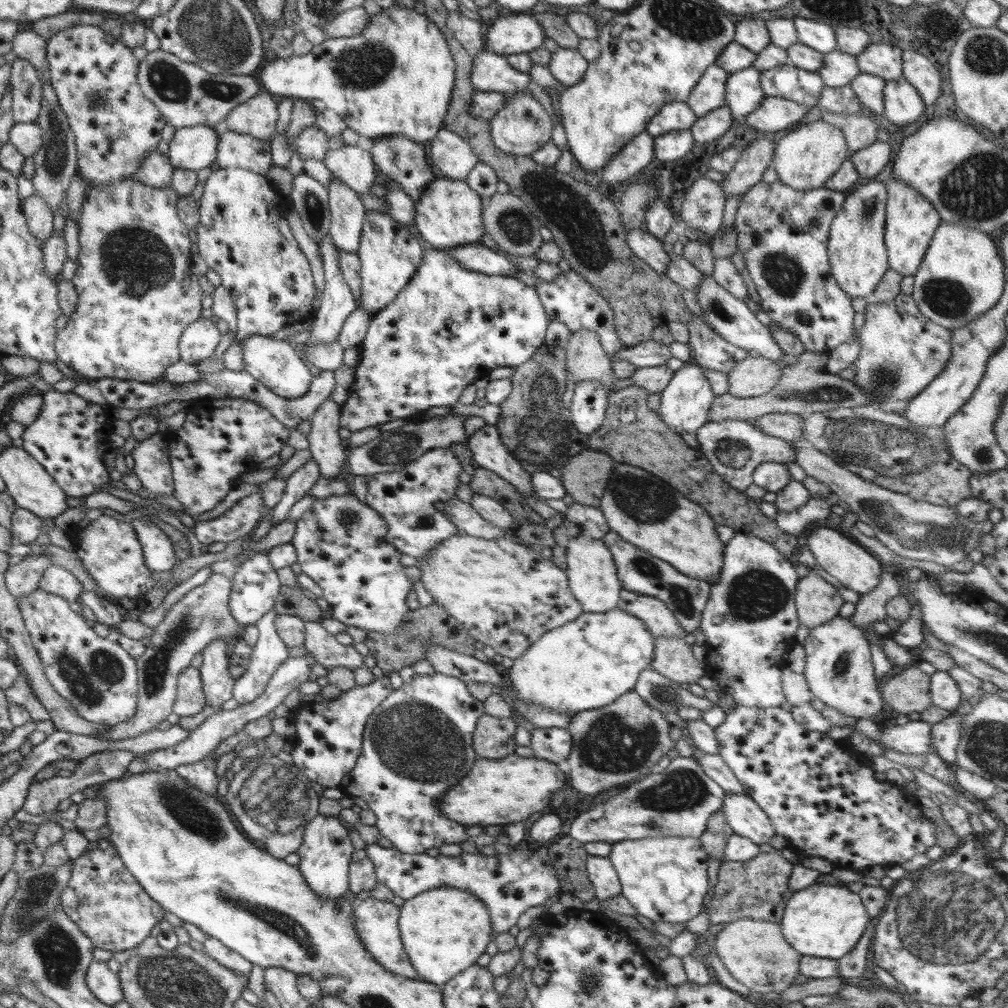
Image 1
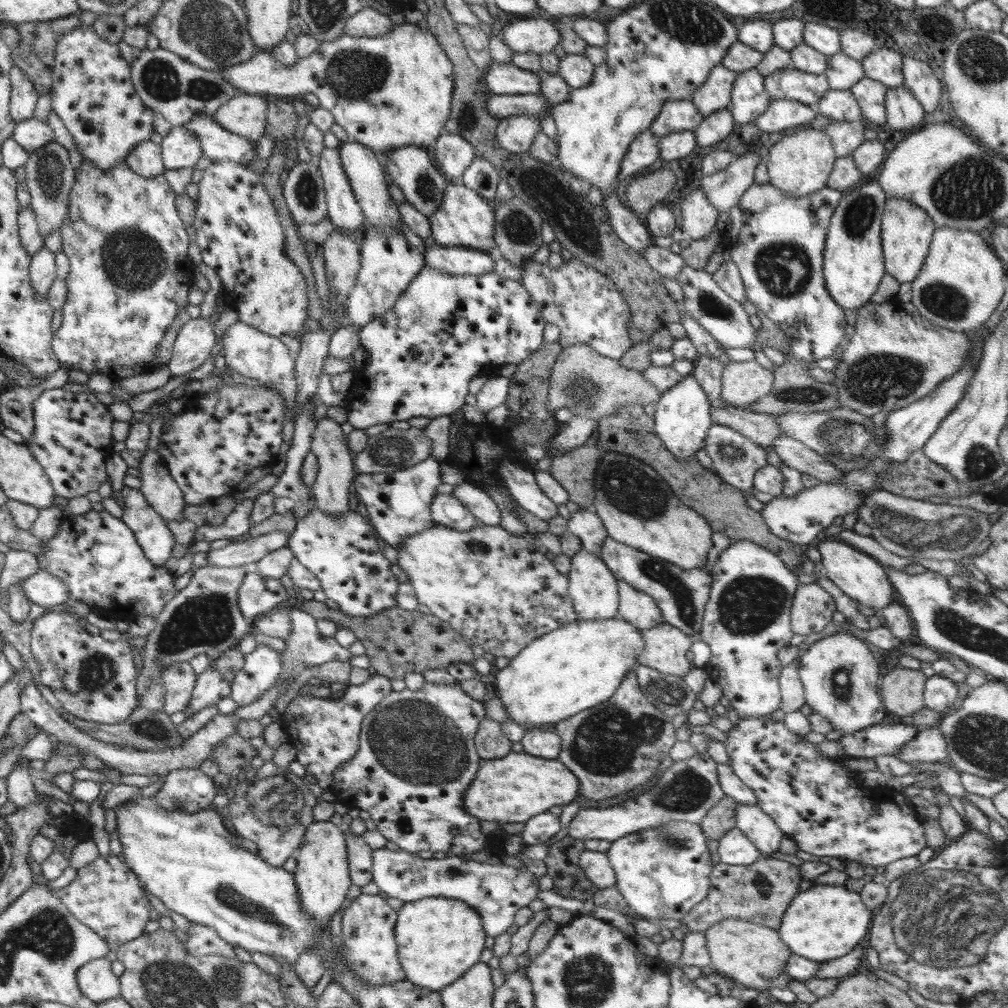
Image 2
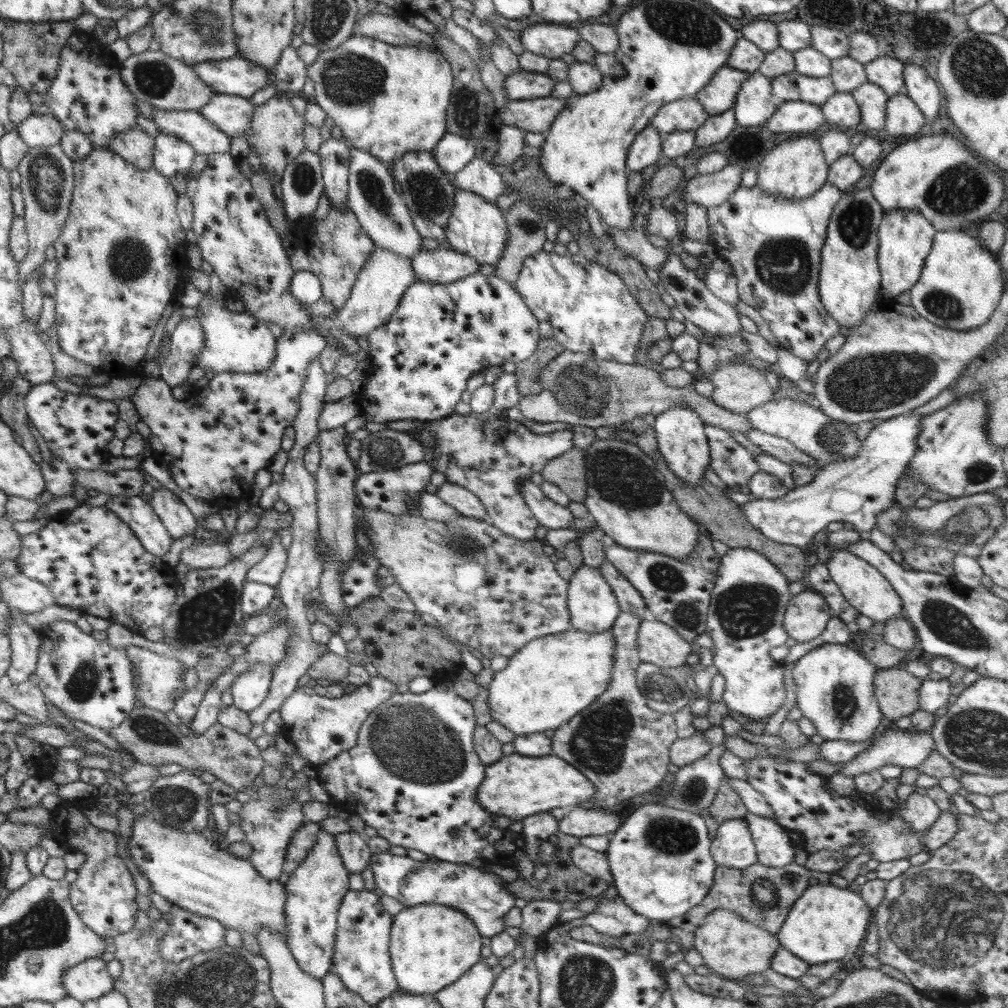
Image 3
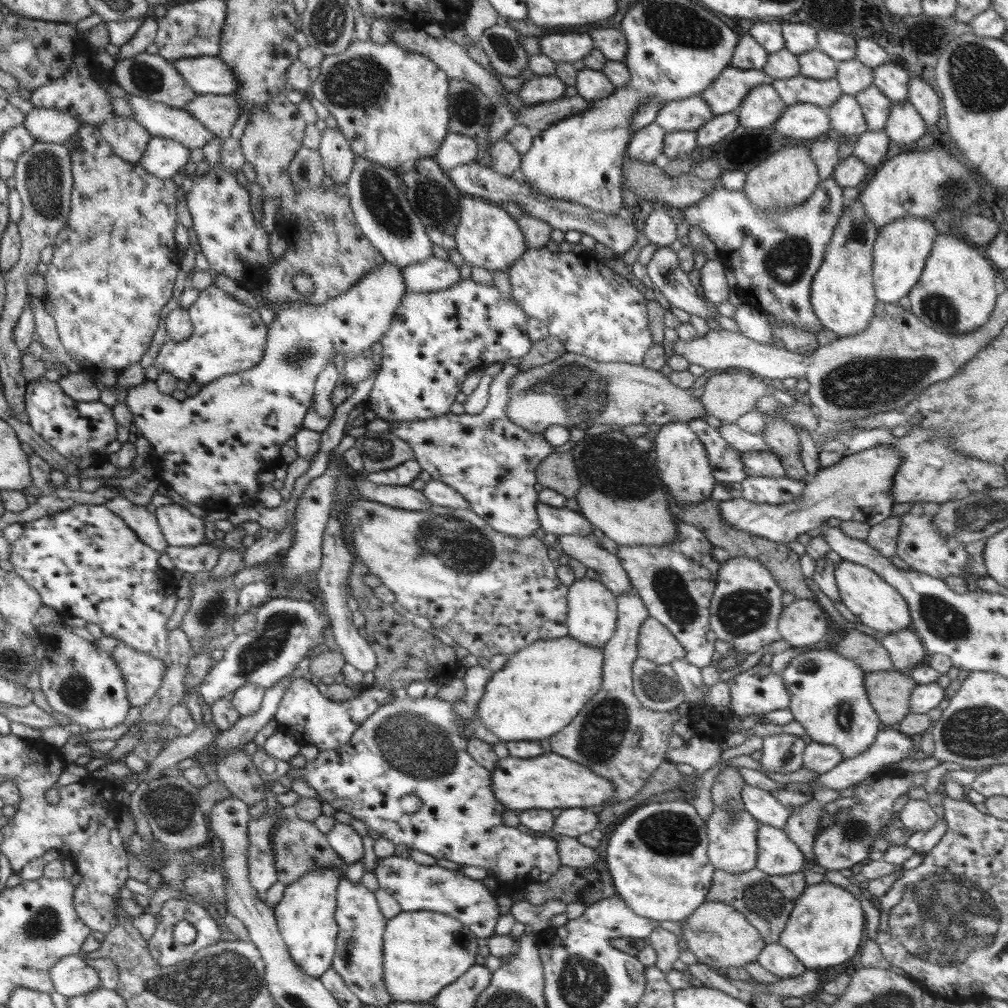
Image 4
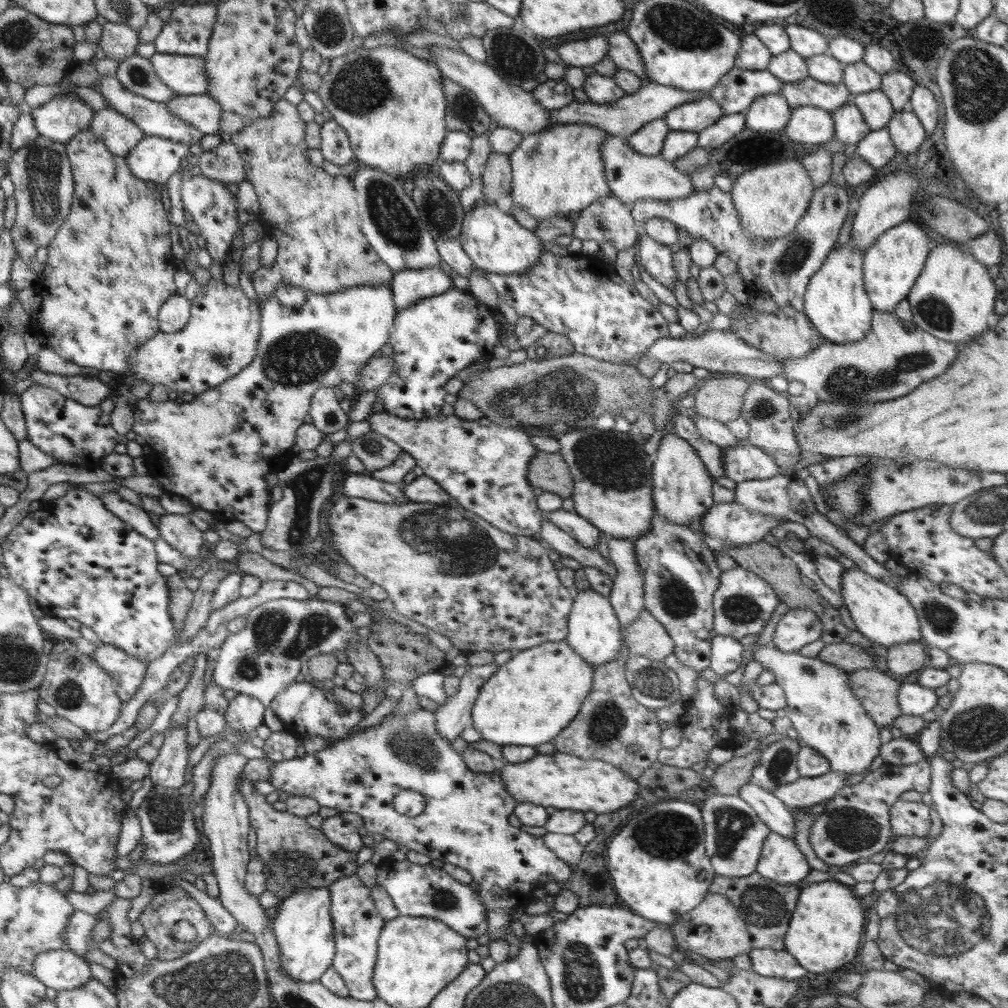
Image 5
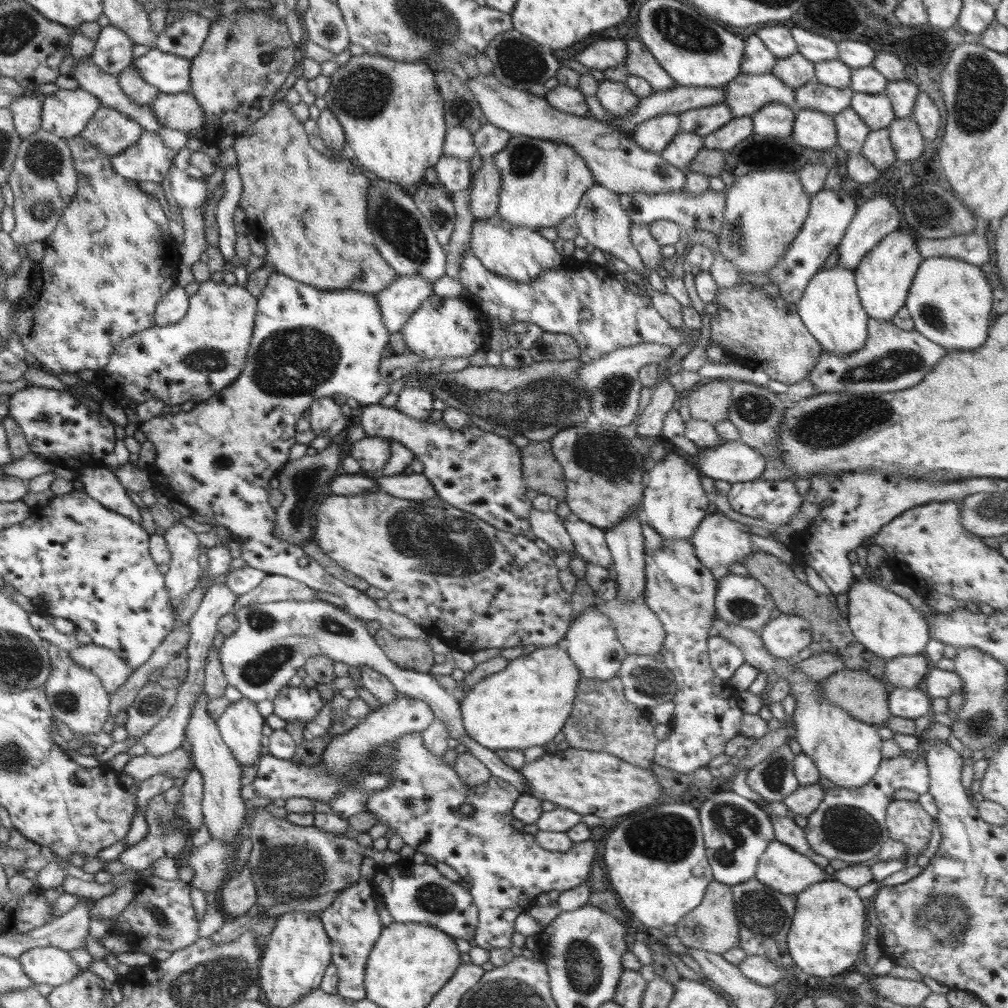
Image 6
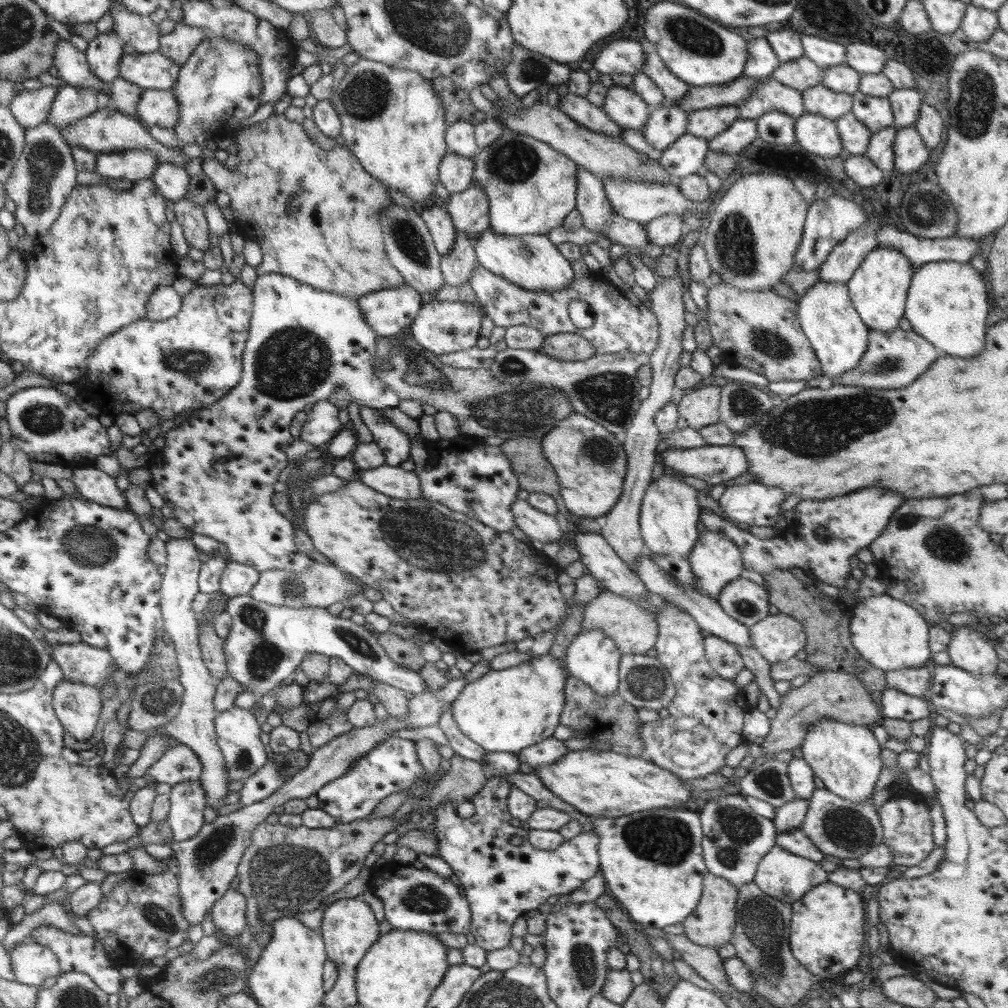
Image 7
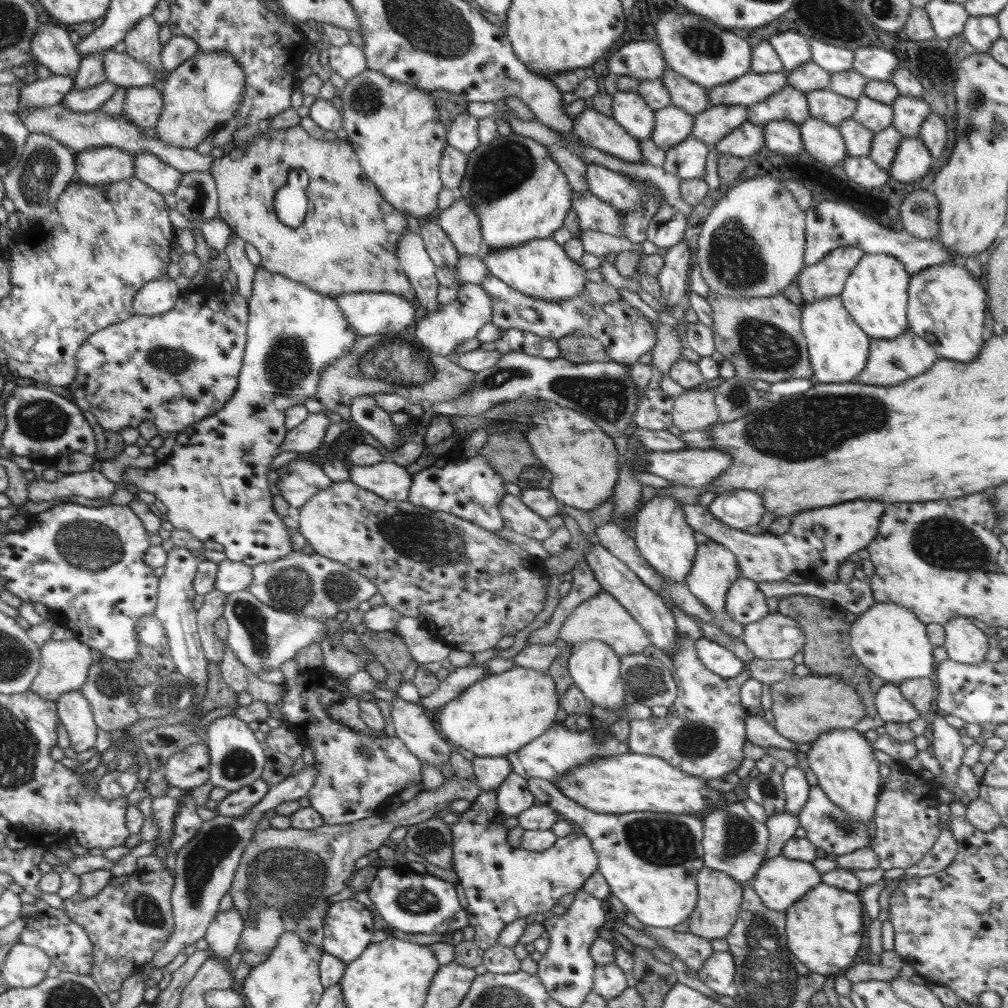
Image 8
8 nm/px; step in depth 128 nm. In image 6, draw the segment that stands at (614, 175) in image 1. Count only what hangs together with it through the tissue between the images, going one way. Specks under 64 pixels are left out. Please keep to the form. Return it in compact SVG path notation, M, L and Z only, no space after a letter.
M662 114L635 126L630 138L644 150L661 153L666 145L681 131L676 114Z

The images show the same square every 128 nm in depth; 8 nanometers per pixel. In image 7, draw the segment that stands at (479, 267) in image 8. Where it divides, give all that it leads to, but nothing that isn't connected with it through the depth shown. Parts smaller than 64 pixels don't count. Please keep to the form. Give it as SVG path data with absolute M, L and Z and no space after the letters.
M458 231L454 241L455 245L449 253L441 257L441 273L445 282L450 286L468 283L474 267L479 263L473 243L474 240L467 234Z

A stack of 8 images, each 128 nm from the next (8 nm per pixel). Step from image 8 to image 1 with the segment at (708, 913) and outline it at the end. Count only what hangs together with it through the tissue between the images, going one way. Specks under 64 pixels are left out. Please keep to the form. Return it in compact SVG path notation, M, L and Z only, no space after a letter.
M741 918L729 923L716 937L716 952L730 974L756 996L782 993L799 973L801 954L784 938L781 925L775 922Z

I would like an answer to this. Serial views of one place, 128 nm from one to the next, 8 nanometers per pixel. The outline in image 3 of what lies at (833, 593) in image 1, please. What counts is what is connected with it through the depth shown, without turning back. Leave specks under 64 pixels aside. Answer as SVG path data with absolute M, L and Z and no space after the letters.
M811 588L796 596L788 603L783 620L784 630L798 643L818 638L826 623L833 616L824 598Z

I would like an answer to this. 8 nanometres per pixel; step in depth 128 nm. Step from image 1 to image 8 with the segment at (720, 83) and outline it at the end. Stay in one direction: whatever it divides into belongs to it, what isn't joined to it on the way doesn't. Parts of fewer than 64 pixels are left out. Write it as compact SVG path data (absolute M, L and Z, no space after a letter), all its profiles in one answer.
M784 86L764 102L748 107L748 121L754 125L766 125L768 122L792 122L802 124L811 117L805 92L792 86Z

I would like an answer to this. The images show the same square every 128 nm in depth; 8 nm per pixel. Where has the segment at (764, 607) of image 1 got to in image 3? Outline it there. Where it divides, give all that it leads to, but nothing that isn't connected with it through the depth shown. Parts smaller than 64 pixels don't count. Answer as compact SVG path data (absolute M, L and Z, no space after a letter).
M750 548L730 549L719 559L705 632L714 642L713 666L718 670L718 674L725 678L725 689L721 700L724 700L728 709L747 716L750 720L760 721L769 717L786 700L784 665L772 660L769 653L774 647L785 645L789 637L783 627L785 612L792 598L788 590L789 584L778 567L774 566L766 556Z

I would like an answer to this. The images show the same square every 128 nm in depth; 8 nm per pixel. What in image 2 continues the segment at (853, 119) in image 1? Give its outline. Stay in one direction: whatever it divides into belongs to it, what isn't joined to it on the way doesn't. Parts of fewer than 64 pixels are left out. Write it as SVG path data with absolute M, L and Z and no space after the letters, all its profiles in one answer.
M832 121L824 130L834 145L836 158L851 155L865 141L864 127L859 123Z

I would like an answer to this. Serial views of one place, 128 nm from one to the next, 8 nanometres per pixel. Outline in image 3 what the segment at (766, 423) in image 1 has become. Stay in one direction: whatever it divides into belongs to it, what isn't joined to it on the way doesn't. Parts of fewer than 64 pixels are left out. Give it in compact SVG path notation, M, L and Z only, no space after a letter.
M564 349L553 358L539 374L541 392L531 399L520 400L517 408L528 420L536 422L566 422L573 426L612 426L633 421L645 414L659 415L674 405L688 405L699 414L705 425L717 426L728 432L747 432L753 426L746 415L723 409L709 397L694 390L693 384L683 387L668 386L661 374L635 362L622 364L614 361L600 361Z

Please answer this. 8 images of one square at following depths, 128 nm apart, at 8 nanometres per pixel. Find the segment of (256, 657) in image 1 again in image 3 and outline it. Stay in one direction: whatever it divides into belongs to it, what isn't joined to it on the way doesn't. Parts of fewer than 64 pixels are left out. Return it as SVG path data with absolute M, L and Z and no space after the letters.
M254 664L250 670L240 673L231 684L233 705L247 713L258 708L267 697L272 675L266 664Z

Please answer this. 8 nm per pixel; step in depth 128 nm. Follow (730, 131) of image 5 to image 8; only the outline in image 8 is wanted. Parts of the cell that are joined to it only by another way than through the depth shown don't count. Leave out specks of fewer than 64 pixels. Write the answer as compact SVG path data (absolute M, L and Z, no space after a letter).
M744 122L712 147L721 154L731 154L740 158L759 152L765 145L763 126Z

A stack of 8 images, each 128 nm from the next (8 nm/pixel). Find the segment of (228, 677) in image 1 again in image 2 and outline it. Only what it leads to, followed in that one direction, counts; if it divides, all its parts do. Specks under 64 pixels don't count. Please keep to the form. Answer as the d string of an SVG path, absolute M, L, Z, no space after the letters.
M207 669L197 675L192 696L185 710L185 718L194 716L207 706L214 706L220 698L228 698L231 693L231 681L226 680L220 672Z

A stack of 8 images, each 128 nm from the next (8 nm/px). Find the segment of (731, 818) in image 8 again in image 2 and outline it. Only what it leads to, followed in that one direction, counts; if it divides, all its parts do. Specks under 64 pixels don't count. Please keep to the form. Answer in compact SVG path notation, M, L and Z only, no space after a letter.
M739 829L727 830L719 840L718 856L720 863L727 865L749 865L756 862L761 852Z

